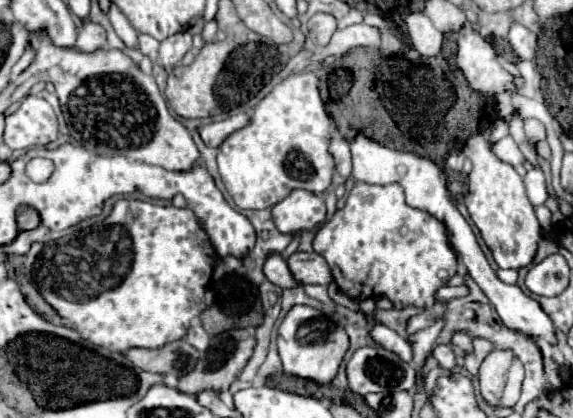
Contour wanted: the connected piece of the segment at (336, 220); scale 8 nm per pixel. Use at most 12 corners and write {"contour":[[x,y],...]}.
{"contour":[[358,182],[314,236],[340,292],[436,304],[446,226]]}

